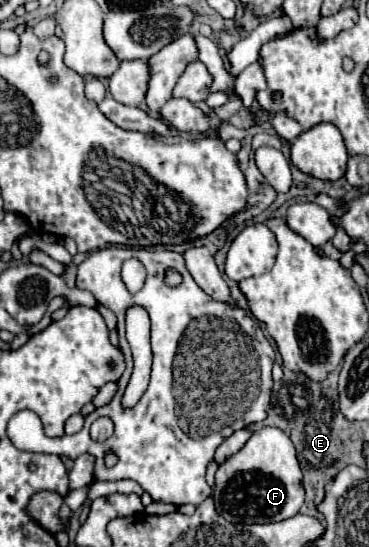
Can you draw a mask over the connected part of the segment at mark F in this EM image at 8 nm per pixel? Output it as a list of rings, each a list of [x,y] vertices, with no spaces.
[[[262,428],[254,432],[246,446],[218,468],[214,502],[218,514],[228,522],[268,524],[298,514],[304,504],[304,486],[302,470],[290,438],[286,438],[278,428]]]

